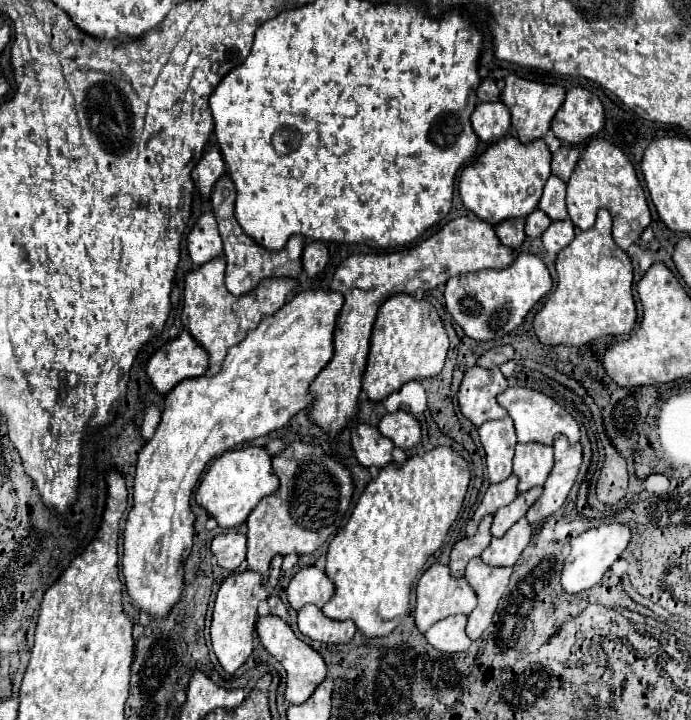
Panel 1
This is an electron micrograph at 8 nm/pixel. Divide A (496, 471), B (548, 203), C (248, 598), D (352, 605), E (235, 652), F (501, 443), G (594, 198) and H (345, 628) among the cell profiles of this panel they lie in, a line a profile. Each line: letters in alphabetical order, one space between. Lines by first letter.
A F
B
C E
D
G
H

